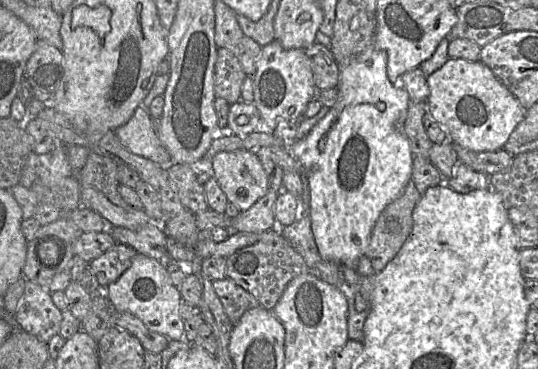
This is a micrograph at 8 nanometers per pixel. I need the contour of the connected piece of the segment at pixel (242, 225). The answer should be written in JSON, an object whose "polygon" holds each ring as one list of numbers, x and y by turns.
{"polygon":[[279,192,268,193,250,209,241,211,231,220,232,229,236,232,263,233,277,228,274,206]]}

